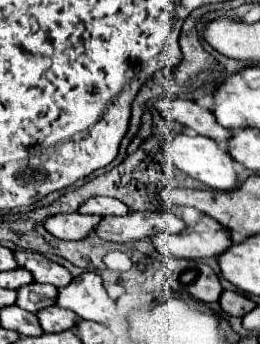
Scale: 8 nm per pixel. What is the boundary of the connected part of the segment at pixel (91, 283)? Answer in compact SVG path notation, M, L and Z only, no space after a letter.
M86 271L70 285L58 289L56 305L74 311L80 319L90 319L106 325L116 312L116 302L108 297L100 275Z

